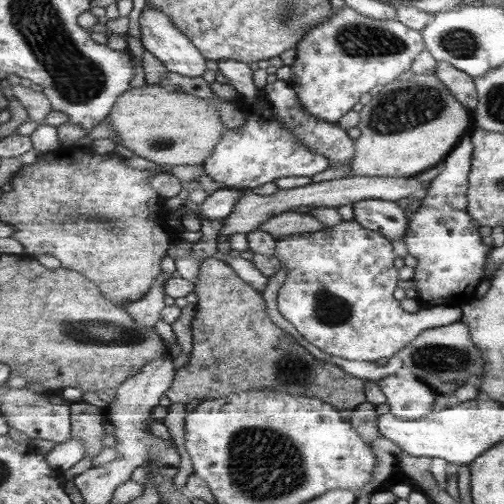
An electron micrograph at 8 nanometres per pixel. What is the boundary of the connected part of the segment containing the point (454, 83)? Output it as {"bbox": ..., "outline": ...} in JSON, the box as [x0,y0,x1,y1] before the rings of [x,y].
{"bbox":[435,62,480,114],"outline":[[[436,62],[435,75],[447,86],[453,96],[461,101],[461,104],[465,104],[465,107],[475,114],[475,110],[479,107],[480,97],[473,76],[469,76],[447,62]]]}

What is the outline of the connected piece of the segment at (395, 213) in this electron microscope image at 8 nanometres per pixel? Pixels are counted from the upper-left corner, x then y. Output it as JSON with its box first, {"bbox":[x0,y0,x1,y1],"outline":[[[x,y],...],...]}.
{"bbox":[354,199,409,240],"outline":[[[363,199],[354,202],[354,219],[389,240],[404,240],[409,224],[402,205],[390,200]]]}

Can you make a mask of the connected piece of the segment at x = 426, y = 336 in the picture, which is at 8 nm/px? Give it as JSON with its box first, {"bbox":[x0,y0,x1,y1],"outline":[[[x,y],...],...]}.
{"bbox":[397,321,487,385],"outline":[[[461,321],[421,333],[397,356],[402,360],[403,368],[430,385],[441,382],[469,382],[471,376],[481,377],[486,374],[484,370],[487,362],[481,349],[472,341],[471,332]]]}

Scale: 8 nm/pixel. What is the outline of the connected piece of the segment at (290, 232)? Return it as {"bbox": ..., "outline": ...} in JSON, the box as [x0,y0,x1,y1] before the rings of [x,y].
{"bbox":[258,210,327,240],"outline":[[[291,210],[283,212],[264,222],[258,229],[264,230],[275,237],[275,240],[285,240],[290,236],[319,232],[327,228],[312,215],[312,210]]]}

